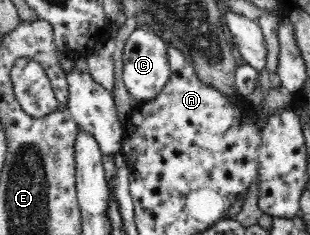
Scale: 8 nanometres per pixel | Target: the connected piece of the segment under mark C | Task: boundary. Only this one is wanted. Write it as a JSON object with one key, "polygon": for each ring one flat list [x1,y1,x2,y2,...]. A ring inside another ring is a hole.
{"polygon":[[137,28,125,40,122,56,122,79,131,96,141,102,153,100,169,80,168,46,159,36,149,30]]}

